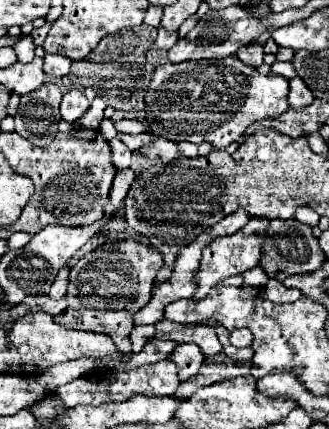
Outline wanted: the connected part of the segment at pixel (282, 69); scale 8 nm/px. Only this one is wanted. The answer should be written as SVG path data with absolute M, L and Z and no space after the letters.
M276 61L276 63L272 65L272 73L280 75L280 77L284 77L284 79L288 79L288 81L290 81L292 77L296 77L292 63L280 63L280 61Z

